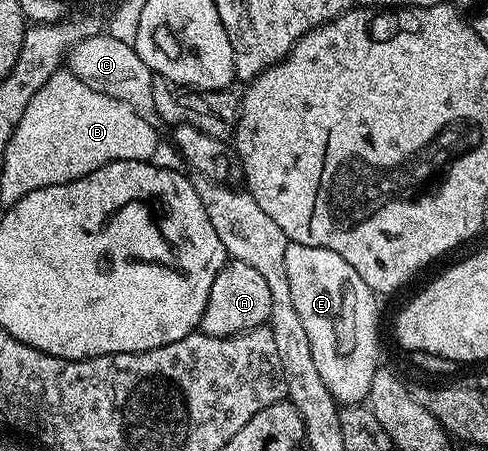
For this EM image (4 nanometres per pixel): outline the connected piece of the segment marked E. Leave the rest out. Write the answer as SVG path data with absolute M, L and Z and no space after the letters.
M290 242L285 257L287 268L287 281L290 285L291 298L294 301L295 310L299 314L300 323L307 332L310 341L311 357L315 360L316 371L320 379L327 386L334 401L341 406L355 406L364 403L369 397L372 378L375 376L379 361L377 353L381 346L377 343L377 302L378 295L374 294L363 279L343 256L331 252L327 248L311 248L307 244L295 244Z

